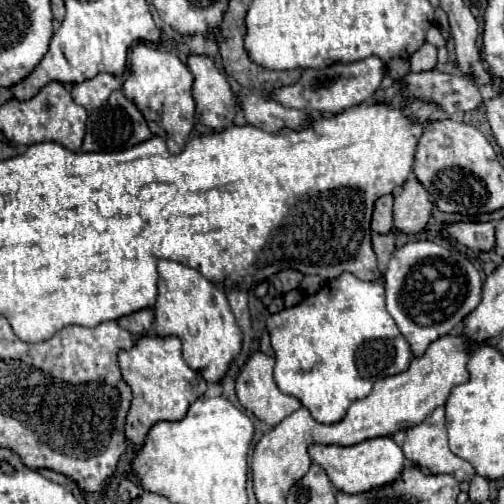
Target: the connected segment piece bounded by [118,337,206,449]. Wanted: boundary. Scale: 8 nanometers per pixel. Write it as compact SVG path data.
M142 337L130 351L118 353L124 381L132 387L134 399L126 417L126 439L132 449L140 449L148 431L158 421L180 421L188 407L206 393L206 381L192 371L182 359L182 343L178 337Z

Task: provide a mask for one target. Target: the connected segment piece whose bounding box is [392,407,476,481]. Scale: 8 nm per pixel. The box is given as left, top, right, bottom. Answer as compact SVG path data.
M438 407L432 415L428 415L420 425L416 427L410 427L410 429L402 429L402 431L396 431L392 435L392 439L398 443L398 447L404 451L404 457L420 467L420 469L426 469L430 473L448 473L452 475L454 479L458 481L470 481L474 477L474 467L456 457L450 449L448 449L448 437L446 437L446 423L444 423L444 407Z

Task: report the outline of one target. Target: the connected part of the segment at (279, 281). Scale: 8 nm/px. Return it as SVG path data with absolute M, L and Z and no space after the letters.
M280 271L280 273L272 279L272 283L274 283L274 289L276 289L280 295L286 295L286 293L290 293L292 289L298 289L300 279L302 279L302 273L298 273L298 271Z

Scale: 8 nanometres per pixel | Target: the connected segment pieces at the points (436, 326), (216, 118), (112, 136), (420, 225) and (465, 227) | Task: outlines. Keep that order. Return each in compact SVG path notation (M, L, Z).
M410 241L396 249L384 279L386 309L408 339L416 357L422 355L432 341L456 333L462 319L480 303L482 295L482 277L478 269L458 251L440 247L432 241Z
M188 55L188 69L194 75L192 97L196 101L196 119L208 131L222 131L232 125L236 99L230 99L230 83L208 55Z
M114 91L100 109L96 109L88 115L82 151L122 151L122 149L134 147L150 137L152 137L152 133L142 117L142 113L138 111L138 107L130 99L126 99L122 91Z
M410 177L394 199L394 229L406 235L422 233L432 217L432 203L428 191Z
M454 223L446 229L458 243L474 251L492 251L496 245L494 223Z

